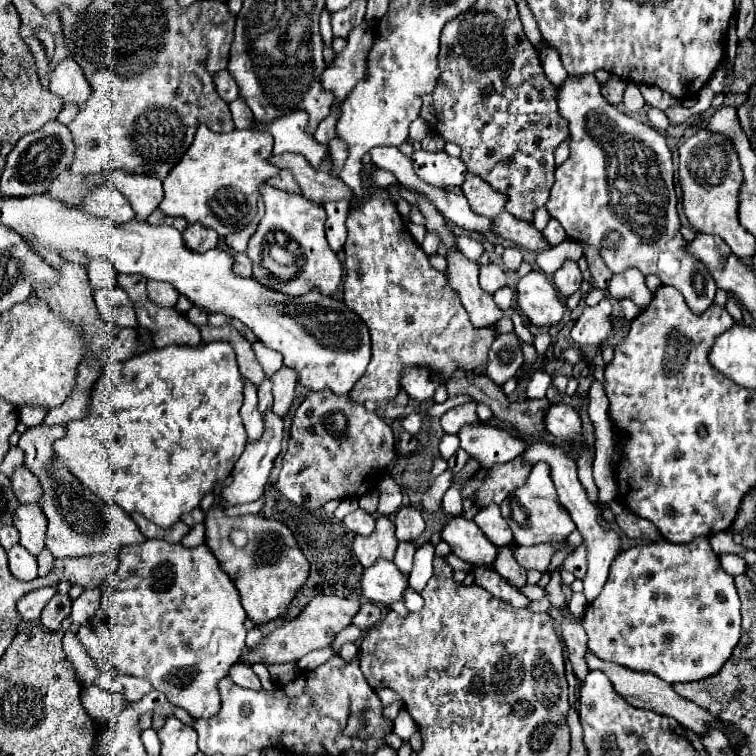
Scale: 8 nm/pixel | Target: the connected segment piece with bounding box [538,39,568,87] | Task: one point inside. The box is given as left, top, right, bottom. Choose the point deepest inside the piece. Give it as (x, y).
(549, 58)

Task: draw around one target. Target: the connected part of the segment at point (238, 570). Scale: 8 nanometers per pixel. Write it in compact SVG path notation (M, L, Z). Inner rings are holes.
M212 507L212 511L206 513L204 525L206 545L216 555L222 569L228 573L234 587L238 589L238 597L246 615L256 625L264 625L282 615L294 599L296 591L306 583L310 569L292 531L284 523L276 519L266 519L262 515L228 517L222 507ZM234 527L244 529L248 533L248 543L244 547L234 547L228 539L228 533Z

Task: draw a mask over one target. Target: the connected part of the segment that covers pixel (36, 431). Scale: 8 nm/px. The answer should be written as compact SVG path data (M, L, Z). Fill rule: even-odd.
M36 425L26 429L20 435L18 447L26 453L24 465L40 479L40 485L44 489L44 497L40 501L40 507L44 515L48 517L48 537L46 547L52 555L88 555L96 553L94 539L118 539L118 547L122 545L134 545L142 543L146 537L140 533L136 523L130 519L128 513L122 511L122 507L104 503L100 497L96 497L92 491L88 491L70 471L68 467L58 461L52 443L66 435L66 429L62 425Z

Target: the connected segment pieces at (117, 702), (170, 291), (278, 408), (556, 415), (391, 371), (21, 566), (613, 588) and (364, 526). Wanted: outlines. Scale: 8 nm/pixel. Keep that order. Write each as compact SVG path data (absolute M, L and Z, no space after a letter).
M94 683L82 689L80 699L82 699L82 705L86 707L88 715L98 721L110 721L116 715L120 715L122 709L128 707L128 701L120 693L108 693L108 691L96 687Z
M148 281L146 291L148 291L148 299L156 305L162 305L162 307L174 307L178 301L178 291L170 283Z
M282 367L272 377L274 383L274 407L272 411L280 417L286 417L290 413L290 407L296 399L296 387L298 387L298 375L290 367Z
M552 403L544 415L548 431L560 441L572 441L580 431L580 415L564 403Z
M370 187L370 197L348 215L346 227L344 303L364 319L372 337L372 361L350 397L358 403L396 397L404 365L426 367L442 379L450 379L458 367L480 371L496 339L494 327L478 329L470 323L456 291L444 283L444 275L430 265L422 247L408 235L390 193Z
M14 545L8 551L8 563L10 563L10 571L16 579L32 581L36 577L36 557L22 545Z
M696 537L680 545L660 539L616 555L602 593L584 613L582 627L588 633L588 651L596 657L632 671L654 673L668 683L690 683L716 675L738 645L740 597L734 587L734 577L722 569L708 537Z
M356 509L344 517L344 523L348 529L352 529L358 535L370 535L374 531L374 517L362 509Z

